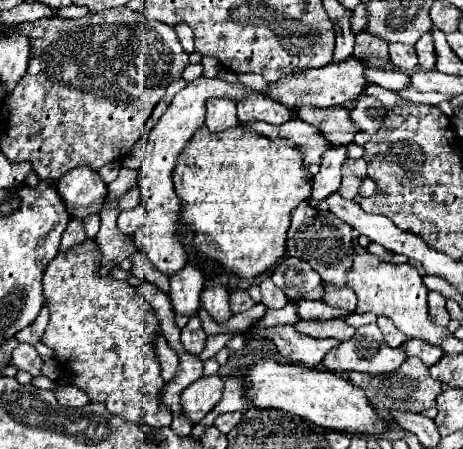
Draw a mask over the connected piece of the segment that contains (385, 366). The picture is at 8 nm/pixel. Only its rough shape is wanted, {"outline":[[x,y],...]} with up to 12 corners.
{"outline":[[376,324],[324,356],[330,372],[384,374],[406,354]]}

